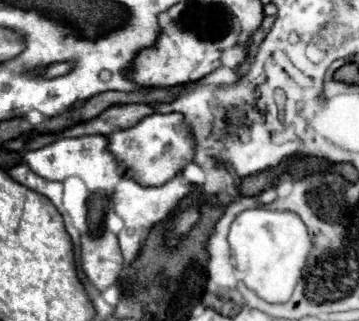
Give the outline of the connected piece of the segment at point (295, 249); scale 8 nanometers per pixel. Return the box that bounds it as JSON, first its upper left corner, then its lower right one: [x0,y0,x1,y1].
[228,208,312,302]

